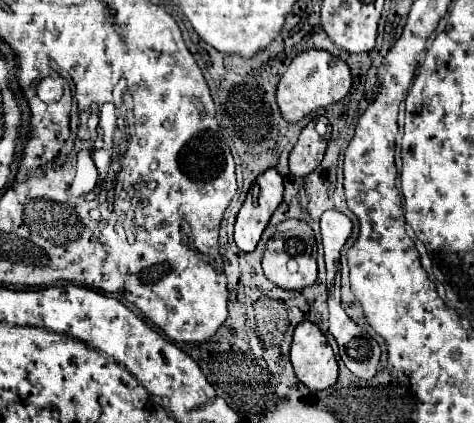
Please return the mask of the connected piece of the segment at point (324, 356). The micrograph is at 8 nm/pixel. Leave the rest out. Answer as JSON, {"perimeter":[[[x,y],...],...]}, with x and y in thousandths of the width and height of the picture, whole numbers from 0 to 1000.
{"perimeter":[[[652,757],[631,761],[614,813],[614,861],[627,894],[660,927],[690,922],[711,903],[711,851],[686,790]]]}

